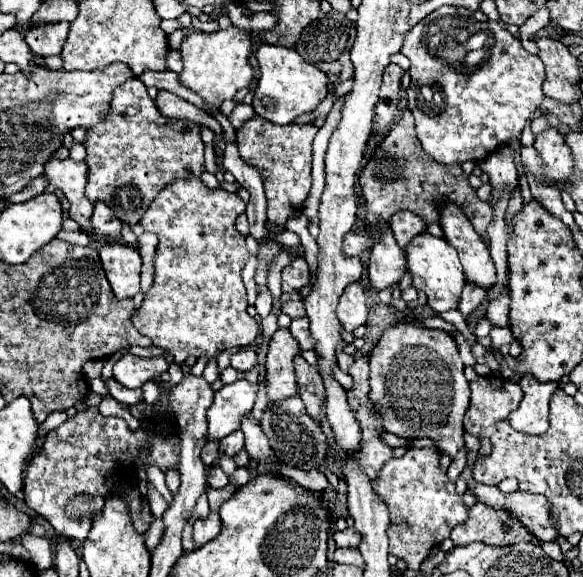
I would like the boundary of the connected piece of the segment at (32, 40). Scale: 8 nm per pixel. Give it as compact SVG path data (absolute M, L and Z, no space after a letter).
M46 24L44 28L28 28L26 44L36 56L58 56L62 52L64 40L68 34L68 24Z

